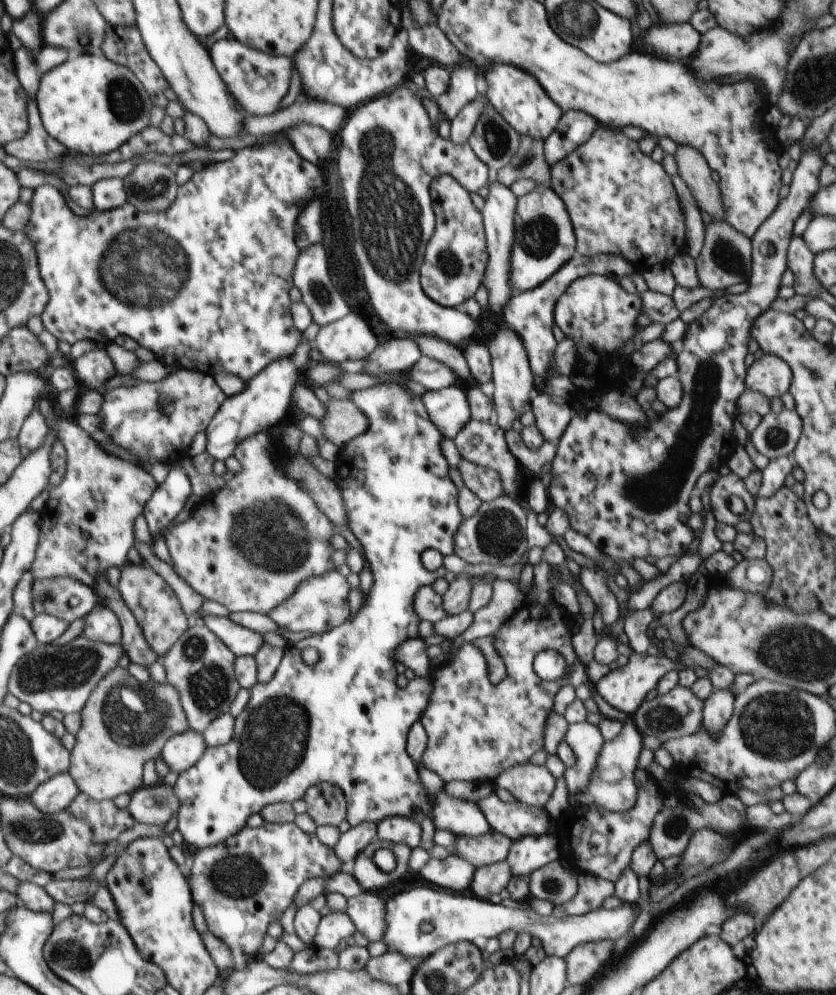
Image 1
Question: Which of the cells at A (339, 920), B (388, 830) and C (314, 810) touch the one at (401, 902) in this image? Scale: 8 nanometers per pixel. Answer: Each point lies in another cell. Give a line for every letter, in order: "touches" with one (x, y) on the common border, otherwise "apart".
A: apart
B: apart
C: apart

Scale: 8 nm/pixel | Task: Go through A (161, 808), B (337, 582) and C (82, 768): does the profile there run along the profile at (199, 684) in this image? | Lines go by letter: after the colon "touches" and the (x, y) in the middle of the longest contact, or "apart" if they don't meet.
A: apart
B: apart
C: touches (180, 703)

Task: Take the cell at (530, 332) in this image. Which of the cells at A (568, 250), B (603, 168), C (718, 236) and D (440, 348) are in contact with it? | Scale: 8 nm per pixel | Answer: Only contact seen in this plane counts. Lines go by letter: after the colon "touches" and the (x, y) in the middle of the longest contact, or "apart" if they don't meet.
A: touches (546, 279)
B: touches (611, 254)
C: apart
D: apart

